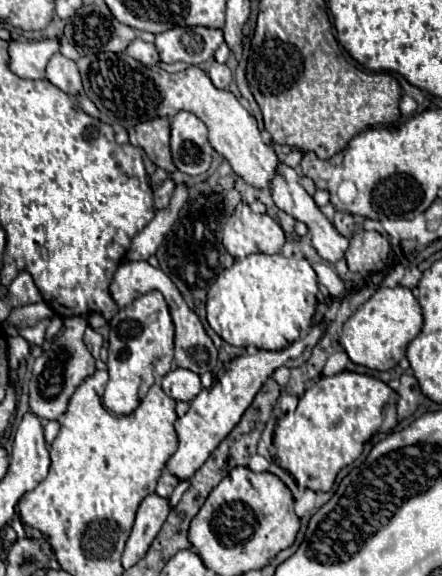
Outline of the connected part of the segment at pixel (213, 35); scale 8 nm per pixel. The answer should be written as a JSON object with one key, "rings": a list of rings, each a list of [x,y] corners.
{"rings":[[[188,26],[188,28],[170,28],[162,34],[156,34],[156,48],[160,52],[162,62],[186,62],[198,66],[214,56],[216,48],[224,42],[222,30],[204,28],[204,26]]]}

